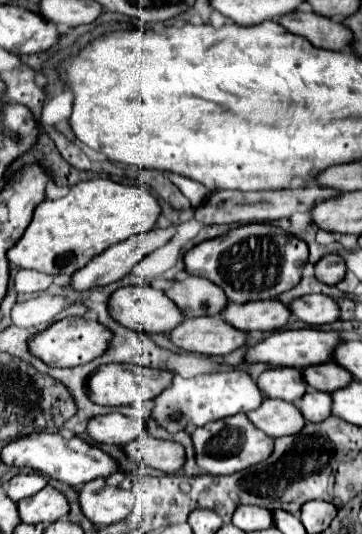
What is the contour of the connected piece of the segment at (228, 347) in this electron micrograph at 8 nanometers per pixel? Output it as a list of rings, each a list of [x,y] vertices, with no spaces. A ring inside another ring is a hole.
[[[186,317],[178,327],[168,333],[168,337],[176,347],[184,351],[202,353],[210,357],[228,355],[230,351],[242,347],[246,341],[244,331],[238,331],[216,317]]]

